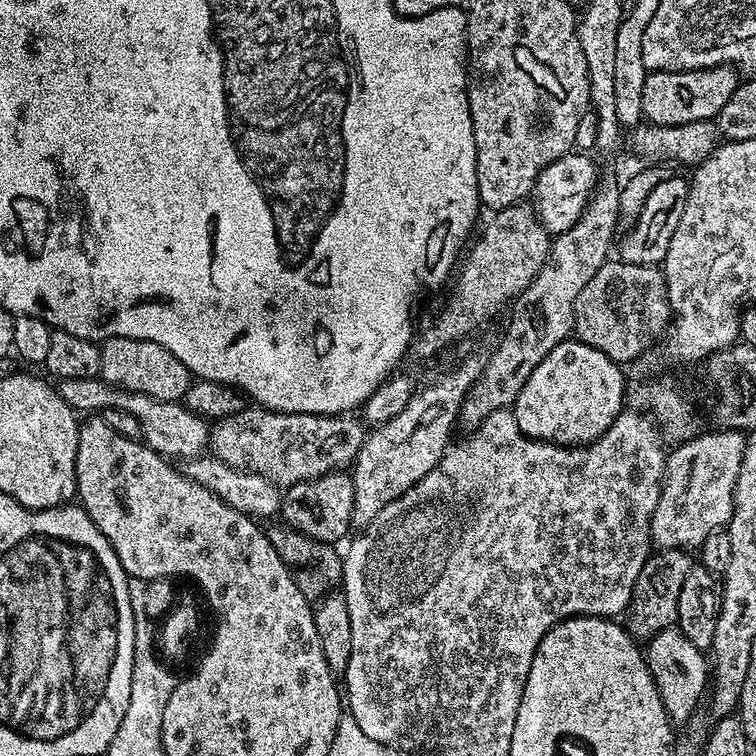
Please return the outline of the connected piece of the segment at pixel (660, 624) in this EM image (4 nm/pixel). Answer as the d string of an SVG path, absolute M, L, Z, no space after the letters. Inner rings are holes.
M662 548L649 556L642 574L638 574L638 582L634 582L634 594L626 613L626 627L637 641L647 642L677 623L678 594L682 594L682 582L686 582L686 574L690 574L693 566L693 553L682 548Z

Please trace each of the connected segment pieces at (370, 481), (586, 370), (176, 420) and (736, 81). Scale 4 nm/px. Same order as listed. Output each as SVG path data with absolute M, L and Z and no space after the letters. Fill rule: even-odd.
M466 357L453 372L442 373L425 388L424 385L417 387L402 414L394 414L390 422L375 427L365 437L350 472L354 482L352 523L357 529L362 530L374 522L385 506L406 494L410 486L434 470L450 447L452 427L457 427L462 402L472 389L472 383L480 377L481 367L481 358Z
M575 338L563 340L534 366L534 374L526 378L526 386L522 386L512 405L510 410L516 415L518 430L547 444L594 443L625 411L624 372L621 365L594 350L594 346L586 346Z
M99 377L61 380L57 383L56 389L60 397L73 408L73 411L82 414L96 414L106 409L126 410L128 414L139 419L139 425L142 426L143 443L167 459L199 459L209 447L209 423L200 416L190 414L184 408L183 403L154 399L149 395L138 394L134 391L124 391L121 388L110 386Z
M719 64L713 68L685 72L649 71L646 86L642 86L644 120L658 126L682 126L703 120L715 121L741 83L737 69L731 64Z

